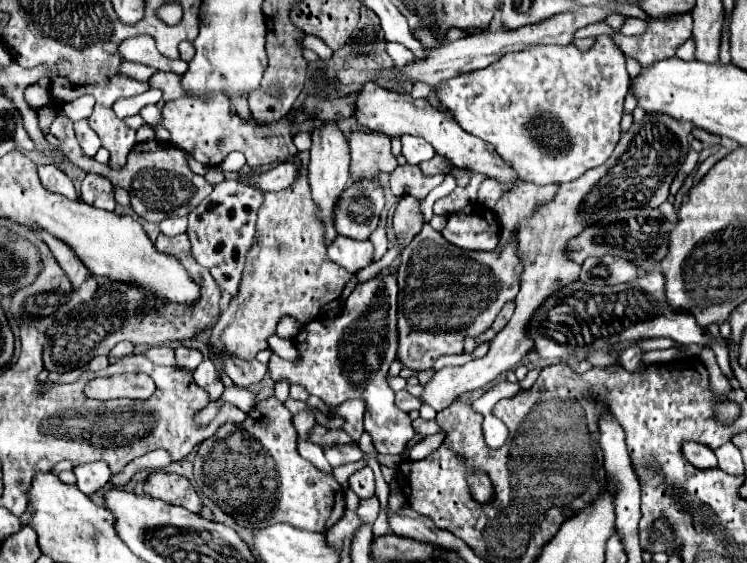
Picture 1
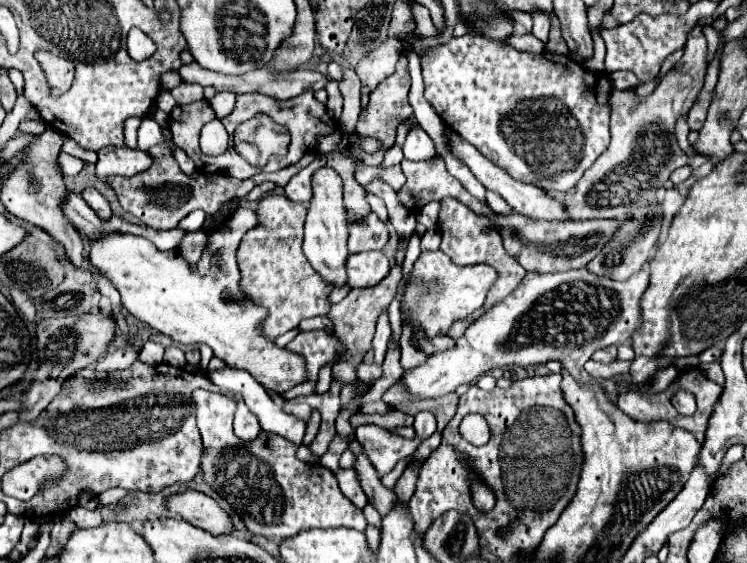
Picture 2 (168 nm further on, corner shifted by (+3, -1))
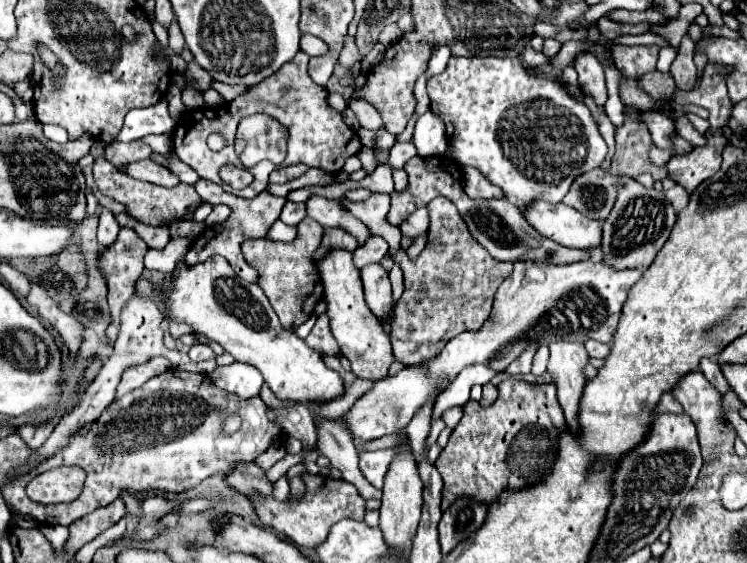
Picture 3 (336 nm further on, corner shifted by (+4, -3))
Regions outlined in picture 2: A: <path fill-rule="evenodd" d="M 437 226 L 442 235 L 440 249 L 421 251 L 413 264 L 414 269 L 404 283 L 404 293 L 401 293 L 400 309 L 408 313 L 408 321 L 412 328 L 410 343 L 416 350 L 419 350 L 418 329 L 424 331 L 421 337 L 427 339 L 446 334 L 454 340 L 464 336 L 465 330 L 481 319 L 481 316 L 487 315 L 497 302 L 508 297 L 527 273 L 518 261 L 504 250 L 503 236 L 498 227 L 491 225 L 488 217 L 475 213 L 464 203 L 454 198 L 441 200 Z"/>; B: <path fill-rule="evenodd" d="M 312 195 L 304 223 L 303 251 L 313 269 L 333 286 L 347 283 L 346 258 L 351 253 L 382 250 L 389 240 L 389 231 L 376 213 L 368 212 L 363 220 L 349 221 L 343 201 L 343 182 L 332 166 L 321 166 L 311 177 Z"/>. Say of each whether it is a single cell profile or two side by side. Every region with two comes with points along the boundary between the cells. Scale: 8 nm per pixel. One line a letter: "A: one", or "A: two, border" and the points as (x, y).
A: two, border (440, 248), (455, 264), (486, 262), (498, 276), (481, 307), (457, 320), (447, 334)
B: two, border (349, 221), (346, 226), (348, 233), (346, 246), (349, 253)

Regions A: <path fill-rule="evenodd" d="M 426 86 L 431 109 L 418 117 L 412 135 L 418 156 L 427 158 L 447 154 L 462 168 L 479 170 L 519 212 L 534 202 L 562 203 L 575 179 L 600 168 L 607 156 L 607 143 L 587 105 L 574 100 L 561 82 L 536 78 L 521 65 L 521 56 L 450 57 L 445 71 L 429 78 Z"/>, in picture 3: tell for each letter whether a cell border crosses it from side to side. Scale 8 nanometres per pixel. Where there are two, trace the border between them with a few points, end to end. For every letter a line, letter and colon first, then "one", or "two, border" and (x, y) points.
A: two, border (429, 110), (432, 110), (444, 123), (447, 153)

